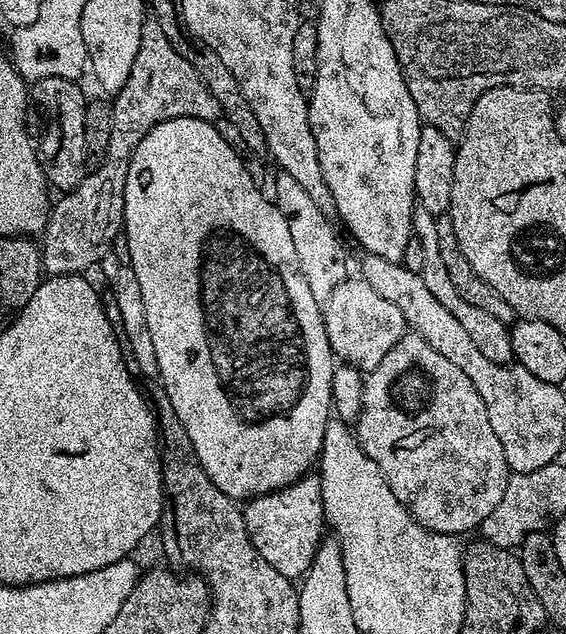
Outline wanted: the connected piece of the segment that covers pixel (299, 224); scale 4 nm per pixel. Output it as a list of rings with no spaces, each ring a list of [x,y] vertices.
[[[278,172],[276,176],[273,181],[273,193],[271,189],[272,200],[283,215],[283,219],[287,219],[287,227],[291,231],[291,243],[295,243],[295,255],[299,259],[299,267],[303,267],[303,279],[307,279],[307,287],[311,287],[311,295],[315,295],[315,299],[323,303],[331,299],[331,291],[335,291],[335,287],[339,287],[339,283],[343,283],[350,276],[349,261],[345,258],[345,245],[337,238],[337,233],[333,230],[334,222],[331,217],[329,222],[329,217],[325,214],[326,210],[317,205],[315,199],[307,195],[307,191],[303,191],[298,180],[291,179],[291,175],[282,172]]]

